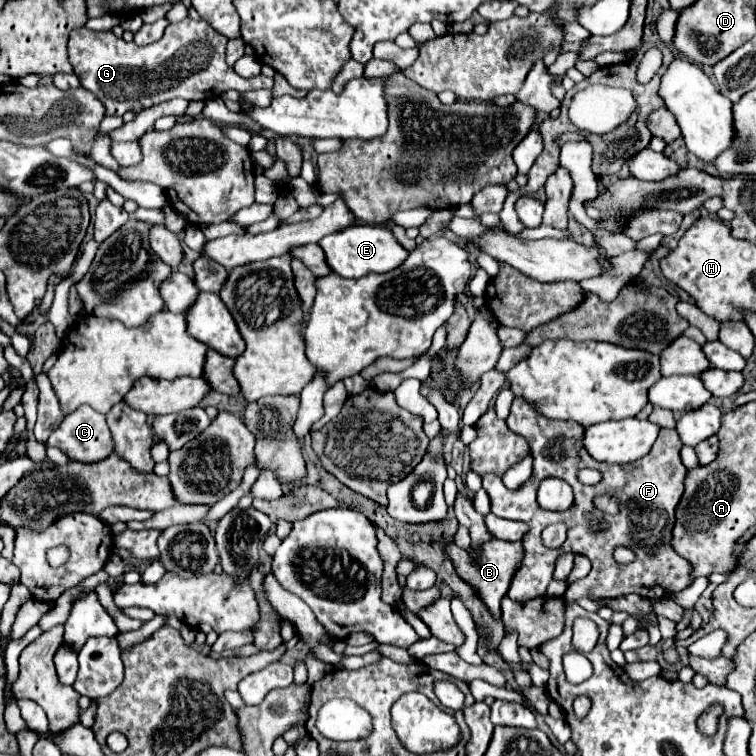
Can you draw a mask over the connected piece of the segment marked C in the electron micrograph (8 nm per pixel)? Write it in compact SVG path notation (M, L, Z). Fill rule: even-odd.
M81 405L69 413L61 425L47 439L49 445L59 447L69 459L93 463L113 453L111 433L105 423L105 415L97 413L89 405Z

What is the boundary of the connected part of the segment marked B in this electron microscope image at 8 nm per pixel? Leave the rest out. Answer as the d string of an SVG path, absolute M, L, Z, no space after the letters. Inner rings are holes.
M491 539L491 541L483 543L477 551L475 551L475 547L471 547L471 553L467 553L459 545L455 545L455 541L443 543L441 547L443 547L445 555L451 559L457 575L475 589L475 593L479 595L479 599L485 603L487 611L495 619L499 619L501 617L501 599L507 593L511 577L513 577L513 573L517 569L517 563L523 557L521 543L507 543L507 541L501 541L501 539L495 539L495 541Z

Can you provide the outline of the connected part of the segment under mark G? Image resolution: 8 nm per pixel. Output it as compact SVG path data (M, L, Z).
M181 21L169 25L159 41L147 47L125 43L111 31L93 31L87 27L73 29L69 35L69 61L81 87L95 93L105 105L105 115L125 115L127 111L143 111L163 101L181 97L185 101L209 101L221 97L225 91L235 89L239 93L273 87L273 79L258 75L243 79L233 67L225 63L227 37L217 33L205 21Z

